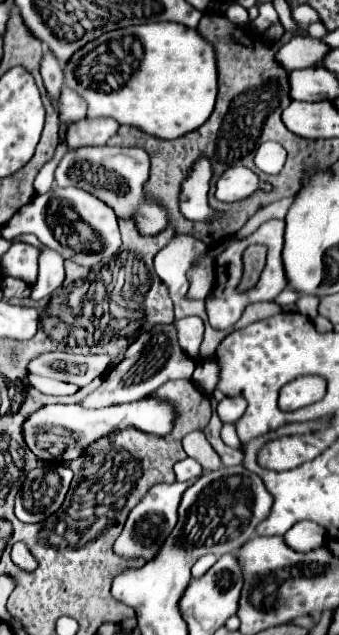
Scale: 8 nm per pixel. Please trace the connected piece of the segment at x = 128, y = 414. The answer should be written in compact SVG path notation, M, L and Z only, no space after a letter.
M155 397L125 403L125 405L113 405L105 409L83 409L79 405L45 405L37 411L33 411L25 423L21 425L23 429L23 439L27 447L35 453L37 459L41 461L71 461L77 459L79 453L93 441L97 441L103 435L109 435L115 429L125 429L125 427L137 427L145 433L169 433L171 423L175 421L171 403L159 401Z

